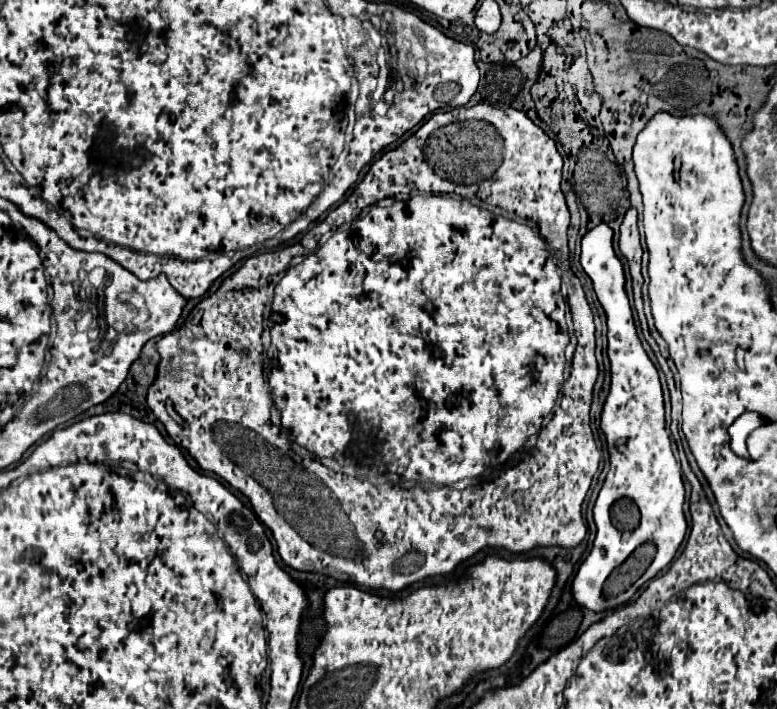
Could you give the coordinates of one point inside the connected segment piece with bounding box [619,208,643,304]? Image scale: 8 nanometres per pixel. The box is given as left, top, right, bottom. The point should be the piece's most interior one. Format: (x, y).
(629, 244)

